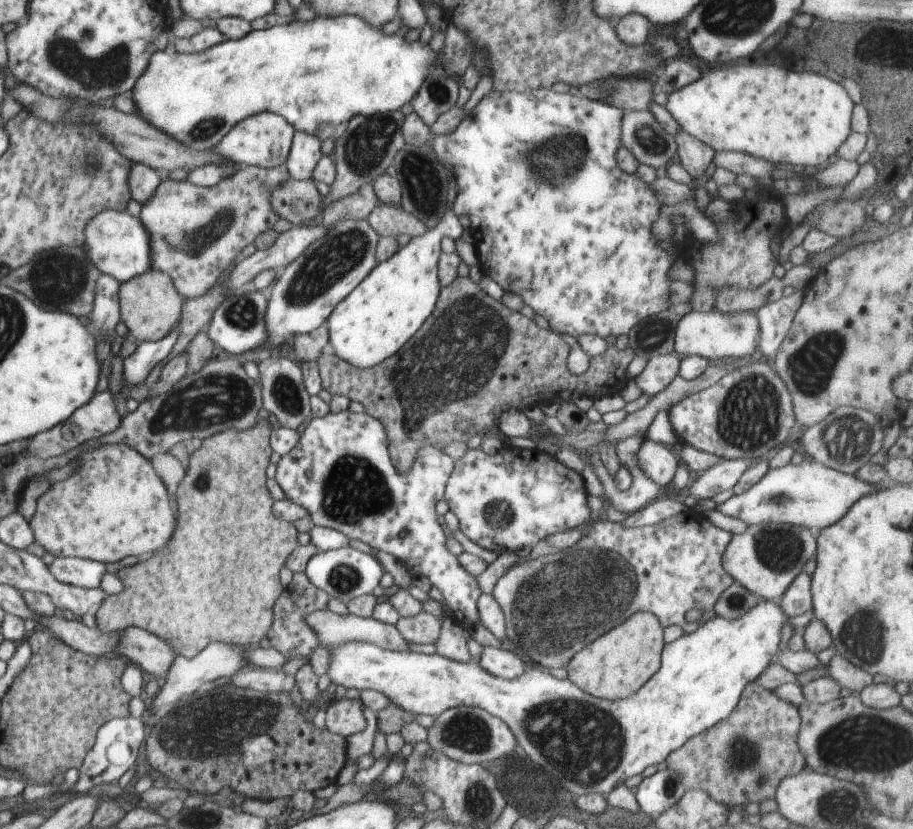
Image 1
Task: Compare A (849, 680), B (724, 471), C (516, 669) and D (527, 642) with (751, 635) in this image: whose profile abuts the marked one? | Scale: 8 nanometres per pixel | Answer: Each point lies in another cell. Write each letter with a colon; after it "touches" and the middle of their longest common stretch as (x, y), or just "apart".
A: apart
B: apart
C: touches (496, 675)
D: touches (700, 624)

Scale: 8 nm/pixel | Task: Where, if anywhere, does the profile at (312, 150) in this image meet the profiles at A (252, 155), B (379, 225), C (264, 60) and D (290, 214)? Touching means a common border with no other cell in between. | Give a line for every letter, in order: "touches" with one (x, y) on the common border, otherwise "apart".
A: touches (289, 147)
B: apart
C: touches (310, 134)
D: touches (298, 179)

